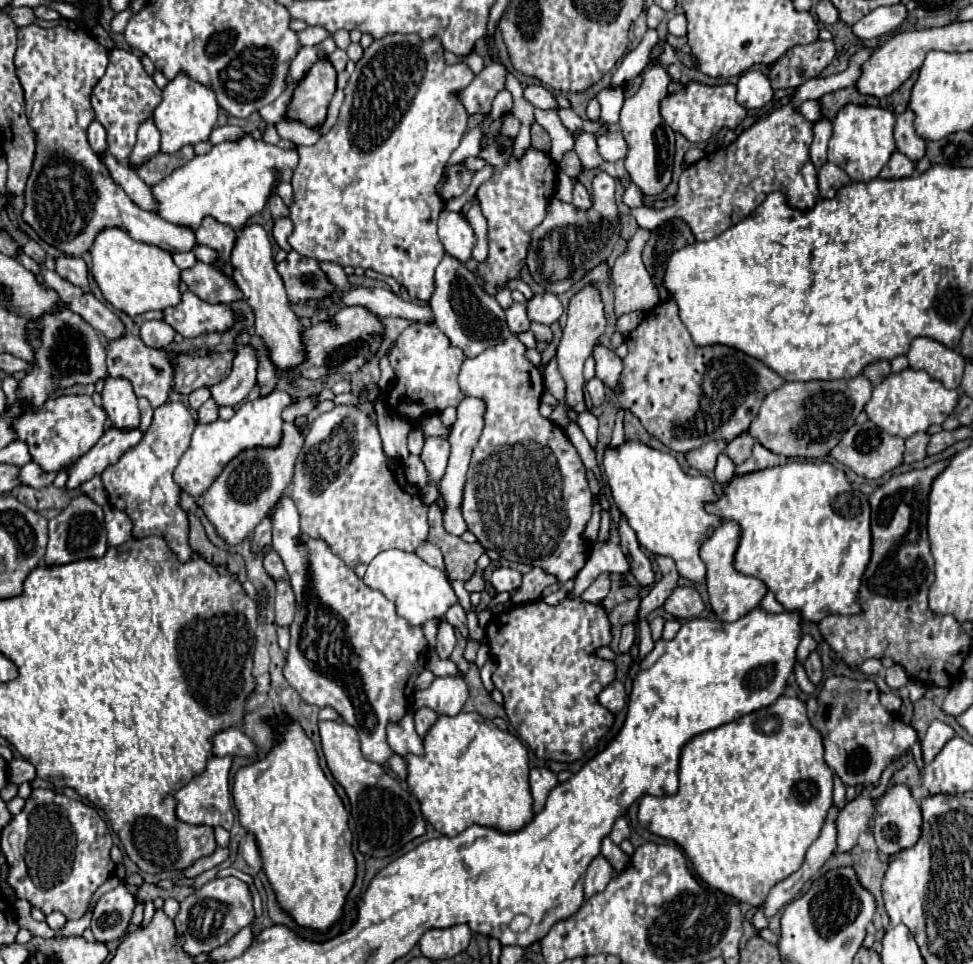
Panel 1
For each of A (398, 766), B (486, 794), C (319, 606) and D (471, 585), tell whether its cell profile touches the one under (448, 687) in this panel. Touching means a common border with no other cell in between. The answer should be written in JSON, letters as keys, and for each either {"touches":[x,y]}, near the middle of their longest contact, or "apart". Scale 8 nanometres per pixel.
{"A":"apart","B":{"touches":[450,715]},"C":{"touches":[411,698]},"D":"apart"}

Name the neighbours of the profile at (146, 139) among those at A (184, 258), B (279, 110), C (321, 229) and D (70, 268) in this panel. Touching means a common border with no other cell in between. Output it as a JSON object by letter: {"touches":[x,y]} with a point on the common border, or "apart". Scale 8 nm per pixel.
{"A":"apart","B":"apart","C":"apart","D":"apart"}

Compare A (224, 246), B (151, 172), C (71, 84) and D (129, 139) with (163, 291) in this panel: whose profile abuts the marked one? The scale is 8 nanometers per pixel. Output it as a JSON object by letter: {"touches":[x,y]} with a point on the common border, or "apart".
{"A":"apart","B":"apart","C":{"touches":[131,237]},"D":"apart"}

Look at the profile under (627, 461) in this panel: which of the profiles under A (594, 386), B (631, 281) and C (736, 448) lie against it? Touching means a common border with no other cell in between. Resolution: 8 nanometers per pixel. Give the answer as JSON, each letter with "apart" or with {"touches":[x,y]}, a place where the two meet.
{"A":"apart","B":"apart","C":"apart"}

